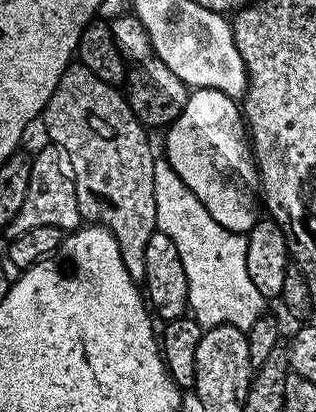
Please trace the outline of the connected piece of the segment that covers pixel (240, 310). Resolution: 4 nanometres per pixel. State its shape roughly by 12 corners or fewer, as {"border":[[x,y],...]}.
{"border":[[153,165],[155,225],[177,245],[199,326],[250,329],[265,300],[247,235]]}

